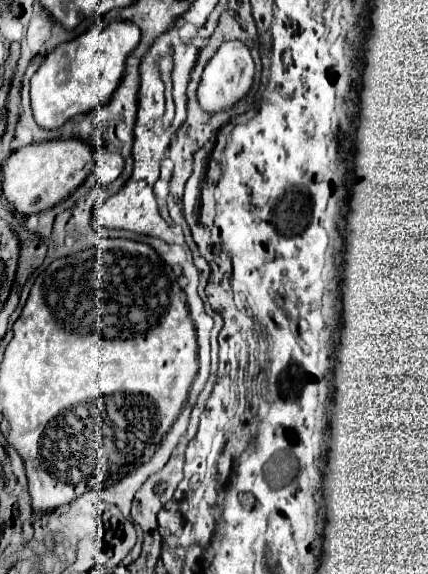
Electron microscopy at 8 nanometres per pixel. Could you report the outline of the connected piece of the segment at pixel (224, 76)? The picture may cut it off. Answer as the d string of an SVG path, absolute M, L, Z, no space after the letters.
M225 41L221 43L221 47L217 49L217 53L211 57L211 61L207 63L203 77L201 77L201 85L199 85L199 103L201 107L213 115L219 113L227 107L231 107L233 103L237 103L239 99L243 99L247 95L247 91L251 89L253 83L253 59L249 49L241 43L241 41Z

